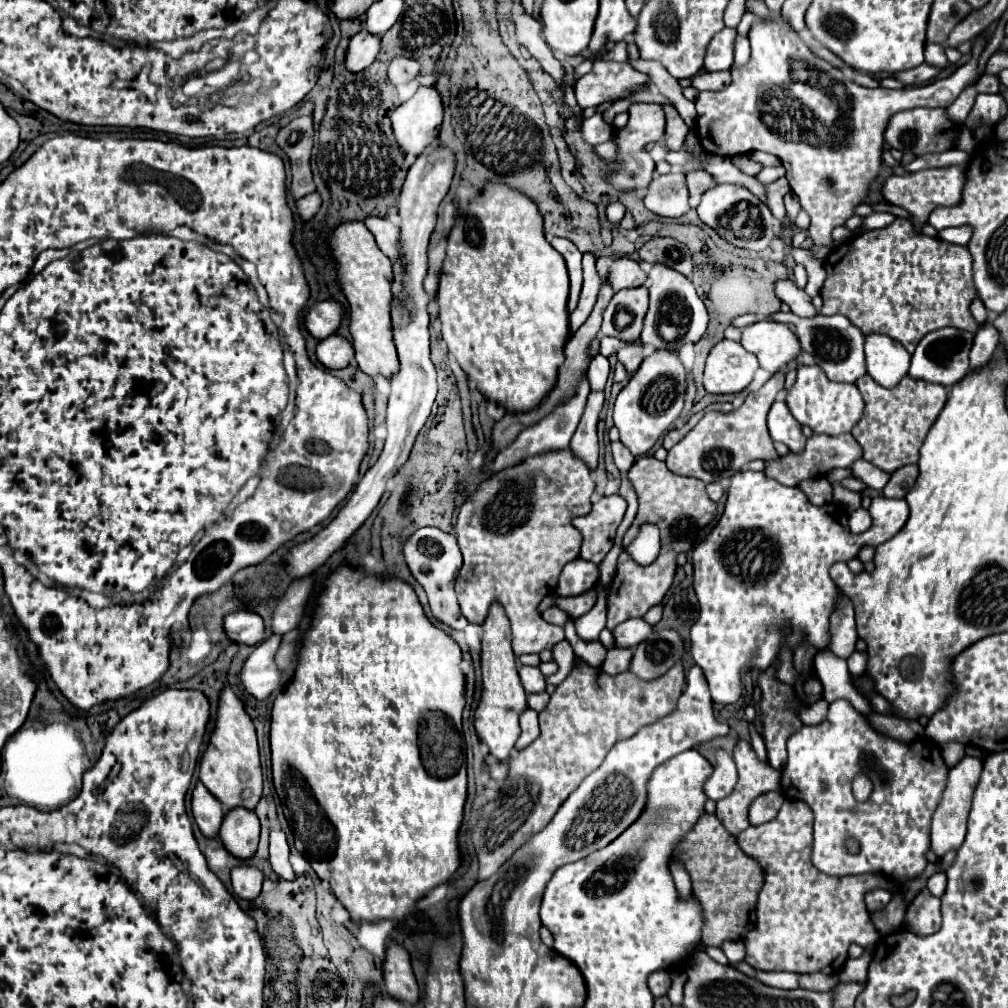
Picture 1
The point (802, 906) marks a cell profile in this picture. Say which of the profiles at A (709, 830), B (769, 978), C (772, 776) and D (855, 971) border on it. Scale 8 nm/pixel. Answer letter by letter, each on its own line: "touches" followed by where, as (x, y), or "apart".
A: touches (761, 886)
B: touches (780, 970)
C: touches (743, 830)
D: touches (843, 966)

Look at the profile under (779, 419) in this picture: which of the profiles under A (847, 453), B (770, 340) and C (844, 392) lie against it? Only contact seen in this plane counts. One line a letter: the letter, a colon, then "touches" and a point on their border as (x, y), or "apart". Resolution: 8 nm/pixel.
A: touches (800, 451)
B: apart
C: touches (792, 413)

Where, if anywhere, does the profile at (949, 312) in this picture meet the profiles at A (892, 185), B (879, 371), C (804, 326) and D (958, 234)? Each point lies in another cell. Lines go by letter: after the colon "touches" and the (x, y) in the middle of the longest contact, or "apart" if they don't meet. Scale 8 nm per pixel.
A: touches (914, 227)
B: touches (893, 339)
C: touches (848, 318)
D: touches (951, 243)

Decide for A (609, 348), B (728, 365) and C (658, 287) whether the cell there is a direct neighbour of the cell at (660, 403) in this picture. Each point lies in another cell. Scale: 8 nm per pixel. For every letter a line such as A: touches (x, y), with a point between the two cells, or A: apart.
A: apart
B: apart
C: touches (667, 348)

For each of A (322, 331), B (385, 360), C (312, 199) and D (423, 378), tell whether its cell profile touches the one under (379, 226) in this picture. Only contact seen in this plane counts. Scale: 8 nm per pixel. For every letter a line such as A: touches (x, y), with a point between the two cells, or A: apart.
A: apart
B: touches (376, 243)
C: apart
D: touches (400, 244)

